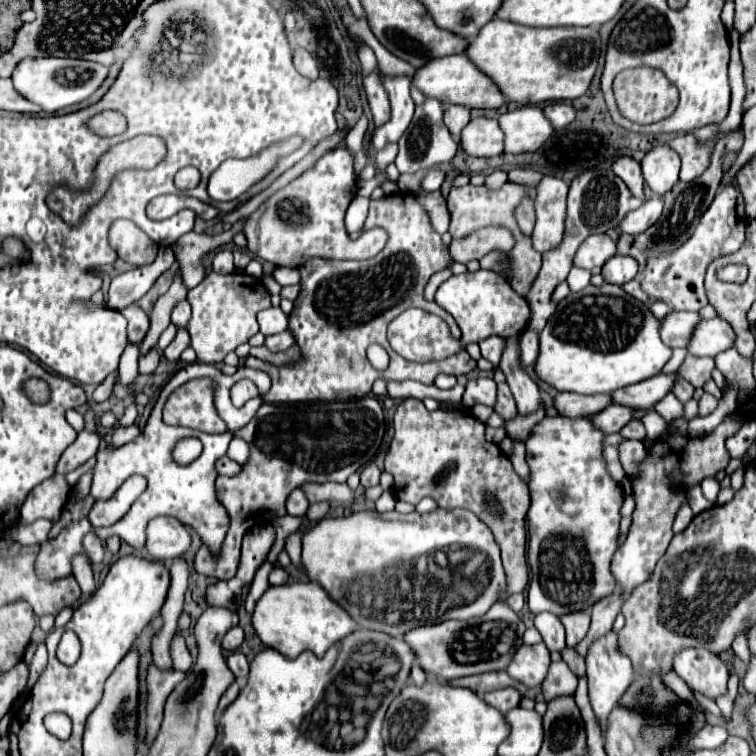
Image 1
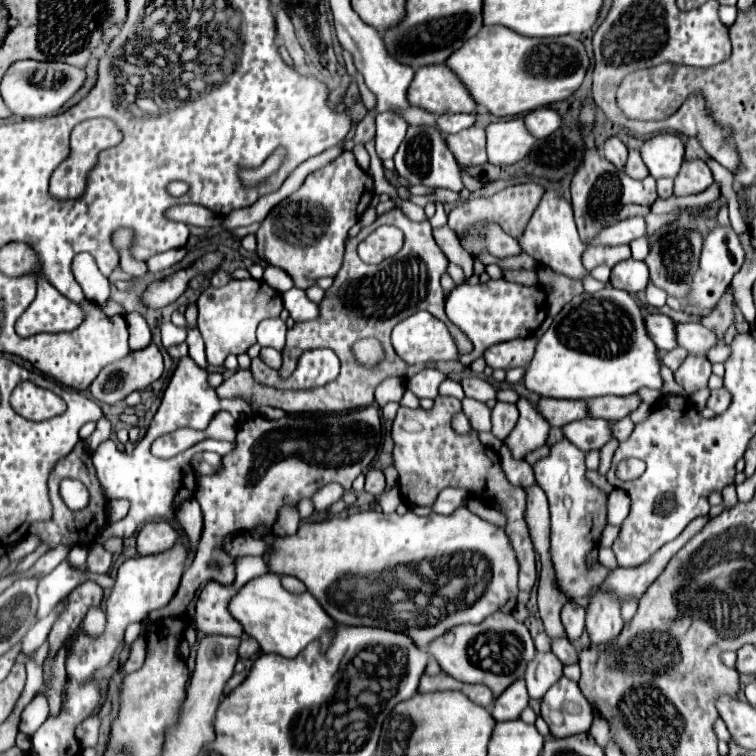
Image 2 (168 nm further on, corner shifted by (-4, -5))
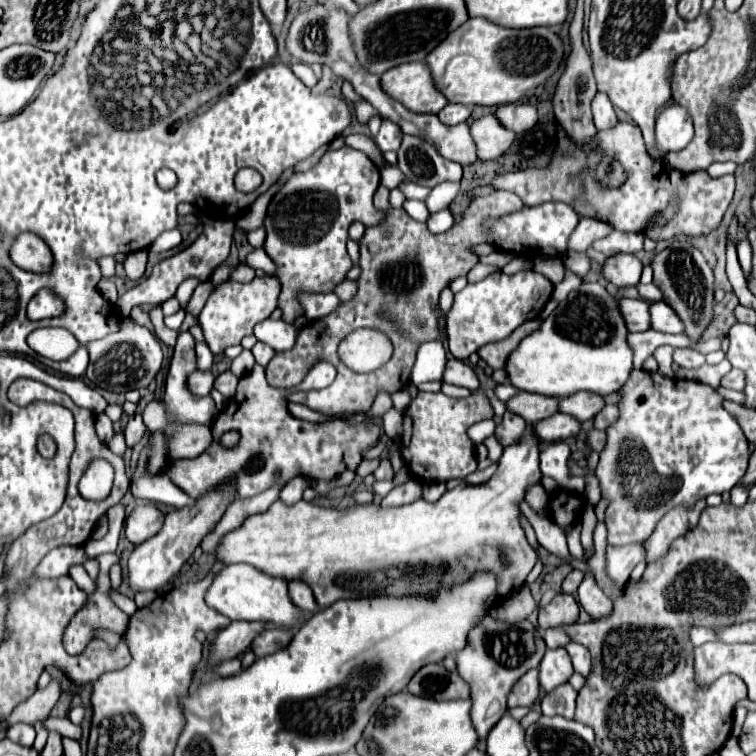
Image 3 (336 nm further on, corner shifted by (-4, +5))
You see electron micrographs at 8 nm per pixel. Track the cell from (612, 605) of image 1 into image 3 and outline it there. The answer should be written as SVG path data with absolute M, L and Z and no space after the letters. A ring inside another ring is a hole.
M700 500L694 508L674 508L670 510L656 526L656 530L652 532L652 536L646 540L644 550L646 550L646 564L648 562L656 562L660 560L668 550L670 544L680 538L682 534L686 534L688 530L692 530L698 520L702 510L706 508L706 500Z

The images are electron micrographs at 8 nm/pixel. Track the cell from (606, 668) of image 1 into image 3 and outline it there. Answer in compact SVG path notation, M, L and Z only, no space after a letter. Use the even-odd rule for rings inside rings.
M642 544L636 546L608 546L606 548L606 576L622 590L628 582L632 568L644 560Z

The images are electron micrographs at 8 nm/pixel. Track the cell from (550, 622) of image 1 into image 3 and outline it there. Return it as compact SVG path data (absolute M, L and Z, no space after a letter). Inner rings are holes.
M568 642L564 648L566 648L568 656L572 658L574 670L576 670L576 672L580 672L582 676L588 676L590 668L592 668L592 662L590 662L590 652L588 652L584 646L576 644L576 642Z

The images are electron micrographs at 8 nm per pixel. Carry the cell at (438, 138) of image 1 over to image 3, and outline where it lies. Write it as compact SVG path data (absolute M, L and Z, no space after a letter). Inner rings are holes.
M404 134L398 150L398 168L406 174L406 180L434 188L446 180L460 180L462 166L448 162L440 152L422 138Z

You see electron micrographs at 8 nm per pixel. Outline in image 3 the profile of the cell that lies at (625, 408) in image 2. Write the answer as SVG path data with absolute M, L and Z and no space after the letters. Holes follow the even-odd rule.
M576 392L576 394L560 400L560 412L570 414L570 416L578 418L580 422L594 418L602 408L604 408L604 398L600 394L592 394L592 392Z

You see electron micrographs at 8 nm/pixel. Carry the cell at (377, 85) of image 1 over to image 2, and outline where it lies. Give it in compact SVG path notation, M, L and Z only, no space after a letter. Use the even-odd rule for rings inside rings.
M384 112L376 116L376 154L380 160L394 158L400 142L406 134L406 120L394 116L392 112Z

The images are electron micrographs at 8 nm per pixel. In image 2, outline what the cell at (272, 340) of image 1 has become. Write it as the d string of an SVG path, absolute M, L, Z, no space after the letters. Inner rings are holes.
M262 348L260 360L262 360L266 366L274 368L274 370L278 370L278 368L282 366L282 354L280 354L278 350L274 350L274 348Z

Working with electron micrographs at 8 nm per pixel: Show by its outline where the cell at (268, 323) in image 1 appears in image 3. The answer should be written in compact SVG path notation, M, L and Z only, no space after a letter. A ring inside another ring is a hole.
M262 320L254 326L254 336L260 342L266 342L268 346L272 346L276 352L284 352L290 350L294 346L294 338L296 338L296 328L284 320Z

